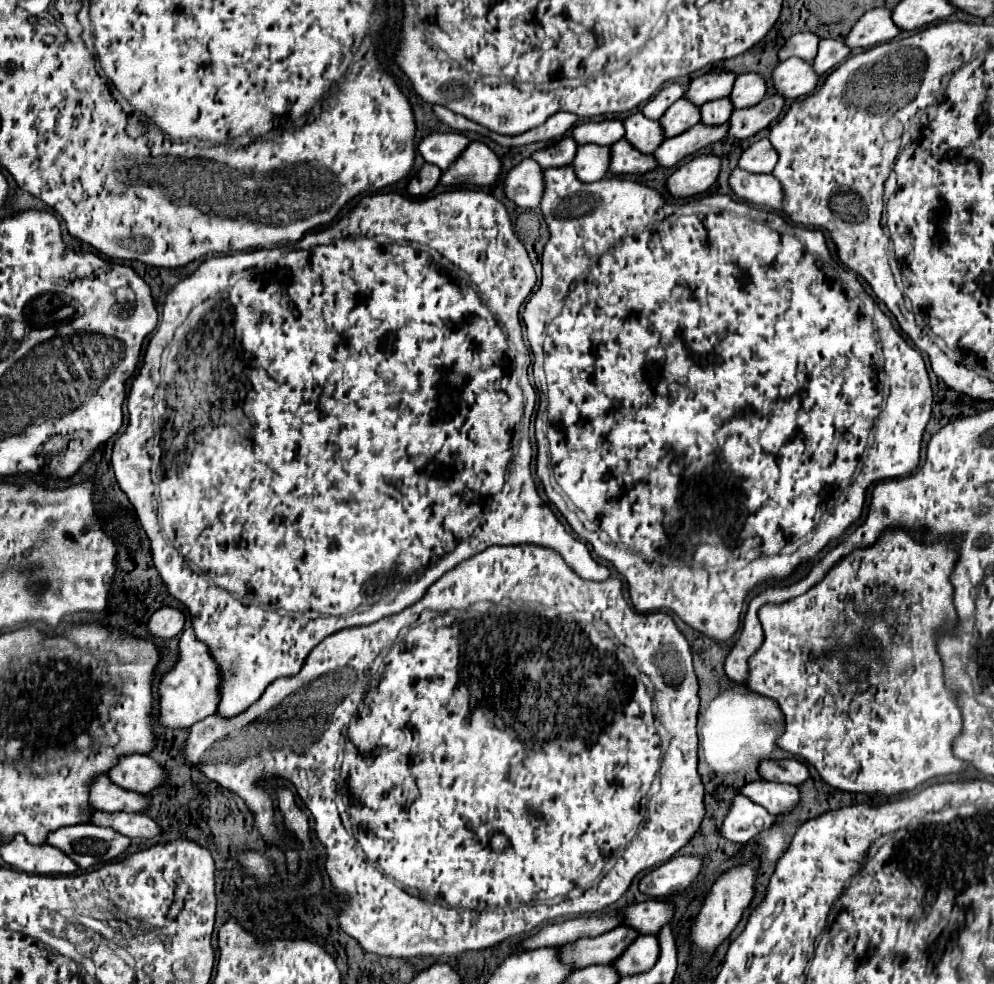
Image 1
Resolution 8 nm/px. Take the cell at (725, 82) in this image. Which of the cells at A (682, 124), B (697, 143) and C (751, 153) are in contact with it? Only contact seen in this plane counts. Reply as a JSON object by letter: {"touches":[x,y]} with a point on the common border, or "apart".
{"A":{"touches":[691,101]},"B":"apart","C":"apart"}

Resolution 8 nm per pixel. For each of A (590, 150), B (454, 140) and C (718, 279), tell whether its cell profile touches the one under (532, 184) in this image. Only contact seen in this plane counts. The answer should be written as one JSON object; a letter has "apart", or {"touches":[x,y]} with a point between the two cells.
{"A":"apart","B":"apart","C":{"touches":[543,188]}}

